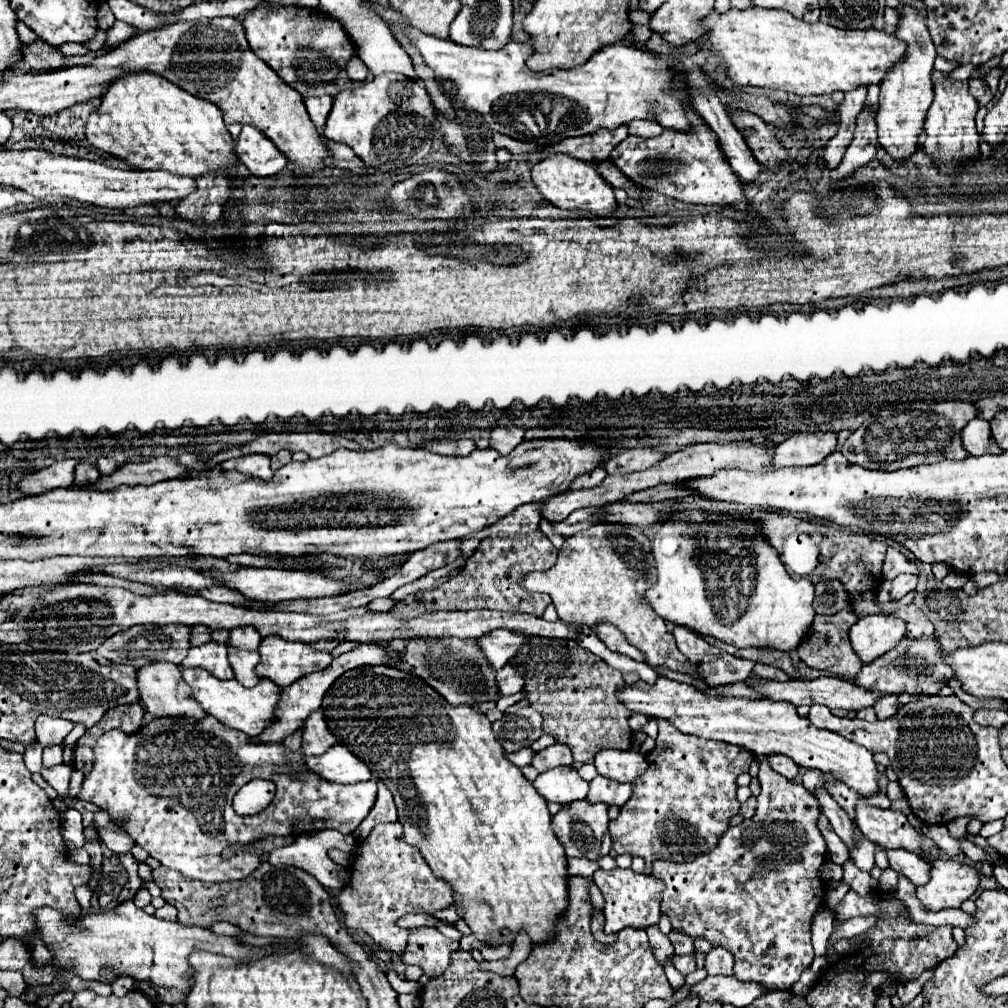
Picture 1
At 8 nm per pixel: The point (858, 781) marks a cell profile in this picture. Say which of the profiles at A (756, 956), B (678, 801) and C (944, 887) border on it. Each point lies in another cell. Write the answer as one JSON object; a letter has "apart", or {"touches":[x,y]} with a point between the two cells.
{"A":{"touches":[762,754]},"B":{"touches":[705,737]},"C":"apart"}

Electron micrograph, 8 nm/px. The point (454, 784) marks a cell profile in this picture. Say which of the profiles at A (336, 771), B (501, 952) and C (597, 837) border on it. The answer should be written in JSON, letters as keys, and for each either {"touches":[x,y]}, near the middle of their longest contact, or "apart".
{"A":{"touches":[358,757]},"B":{"touches":[495,947]},"C":{"touches":[557,838]}}

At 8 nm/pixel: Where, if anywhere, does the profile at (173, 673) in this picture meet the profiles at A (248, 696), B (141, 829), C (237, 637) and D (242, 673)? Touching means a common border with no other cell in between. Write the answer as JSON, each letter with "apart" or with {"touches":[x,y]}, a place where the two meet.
{"A":{"touches":[191,690]},"B":{"touches":[179,715]},"C":"apart","D":"apart"}

